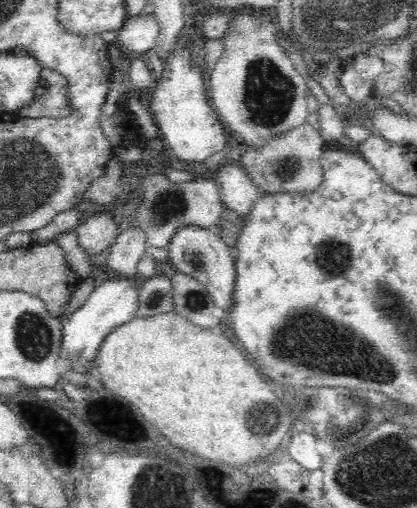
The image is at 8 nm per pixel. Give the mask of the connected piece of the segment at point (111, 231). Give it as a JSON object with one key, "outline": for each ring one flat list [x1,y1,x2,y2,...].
{"outline":[[101,213,88,218,85,223,78,224,74,230,80,247,83,247,90,257,102,253,112,245,119,233,118,224,113,217]]}

